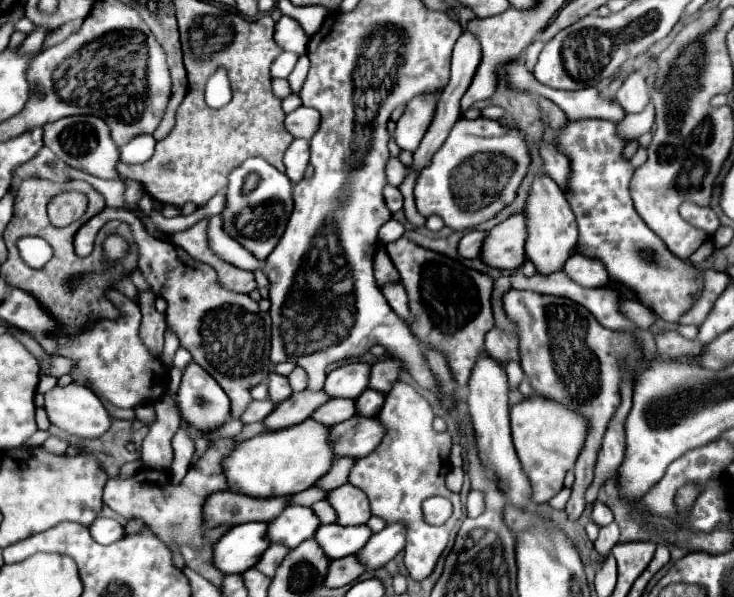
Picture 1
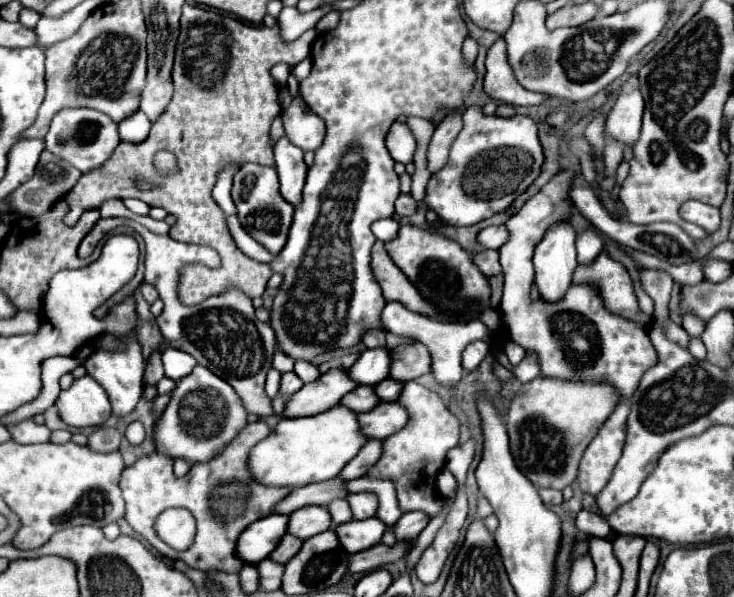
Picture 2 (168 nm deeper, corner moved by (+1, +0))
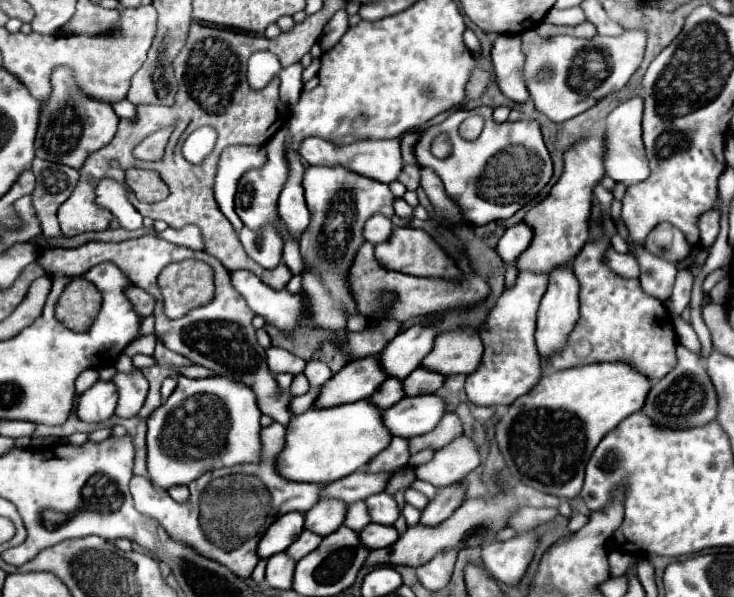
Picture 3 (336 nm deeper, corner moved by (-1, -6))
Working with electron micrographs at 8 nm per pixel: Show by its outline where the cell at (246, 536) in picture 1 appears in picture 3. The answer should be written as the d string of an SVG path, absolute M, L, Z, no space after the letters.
M291 511L291 513L283 515L283 517L279 517L267 529L265 537L261 539L261 547L257 549L259 557L269 559L271 555L285 551L293 543L293 539L297 539L297 535L301 535L303 527L305 527L305 515L303 513Z

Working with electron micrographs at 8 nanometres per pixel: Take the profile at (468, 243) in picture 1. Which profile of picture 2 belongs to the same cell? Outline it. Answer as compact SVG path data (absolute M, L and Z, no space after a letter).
M499 225L499 227L487 227L487 229L483 229L477 235L477 241L485 249L499 249L507 241L507 237L509 237L509 233L507 233L505 225Z

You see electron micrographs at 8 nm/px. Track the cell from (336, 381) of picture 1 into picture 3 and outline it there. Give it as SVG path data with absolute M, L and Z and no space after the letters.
M433 323L413 325L399 333L381 353L381 365L389 371L389 377L405 379L413 369L421 365L425 355L433 349L437 327Z

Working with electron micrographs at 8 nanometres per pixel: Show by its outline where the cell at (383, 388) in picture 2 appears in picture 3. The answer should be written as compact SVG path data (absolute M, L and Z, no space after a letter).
M417 367L405 381L405 393L411 395L423 395L423 393L435 393L443 387L445 375L427 367Z

